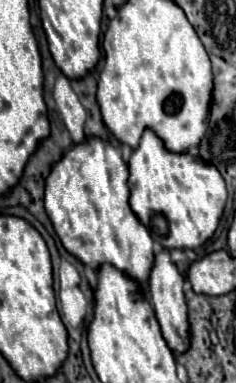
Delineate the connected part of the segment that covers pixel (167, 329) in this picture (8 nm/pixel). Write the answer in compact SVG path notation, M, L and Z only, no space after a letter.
M165 248L155 254L155 262L153 262L153 268L149 274L149 300L155 310L157 320L161 324L161 332L163 332L163 338L167 340L169 348L173 352L185 352L189 346L189 332L187 332L189 324L187 324L187 306L185 306L185 298L183 298L183 274L173 264L171 252Z

